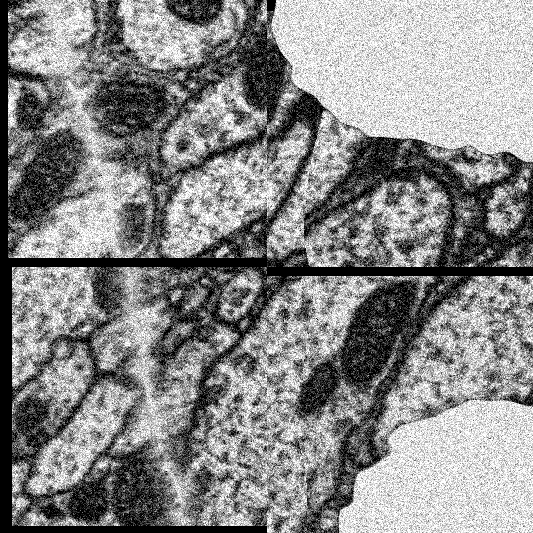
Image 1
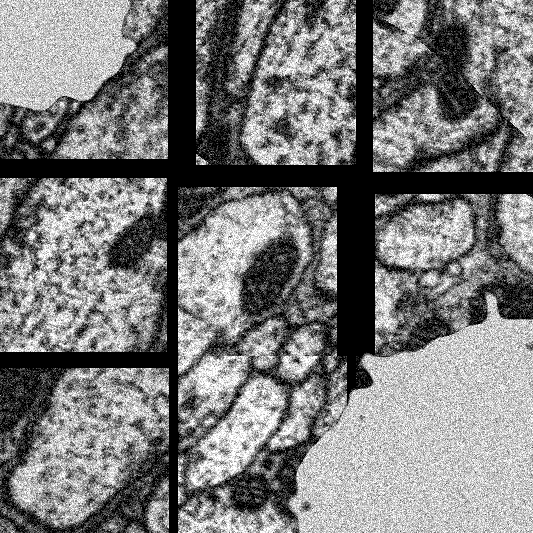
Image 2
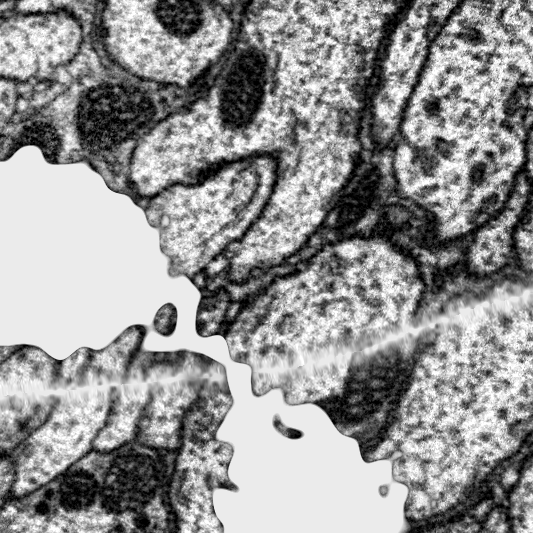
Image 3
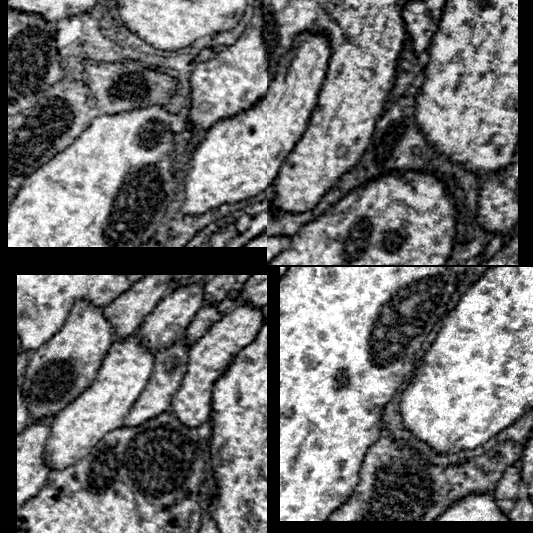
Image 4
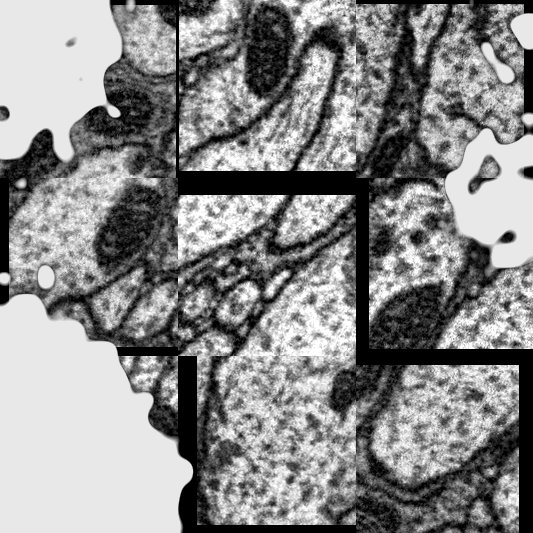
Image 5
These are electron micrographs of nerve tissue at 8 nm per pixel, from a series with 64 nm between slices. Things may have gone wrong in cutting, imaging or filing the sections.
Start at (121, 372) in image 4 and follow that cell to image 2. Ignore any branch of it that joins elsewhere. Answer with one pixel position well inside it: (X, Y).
(231, 448)

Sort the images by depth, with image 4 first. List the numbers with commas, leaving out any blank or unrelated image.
4, 5, 1, 2, 3

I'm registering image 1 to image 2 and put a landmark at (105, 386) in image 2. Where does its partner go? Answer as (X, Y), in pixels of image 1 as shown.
(457, 347)

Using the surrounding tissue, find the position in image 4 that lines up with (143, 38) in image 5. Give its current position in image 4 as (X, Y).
(152, 14)

